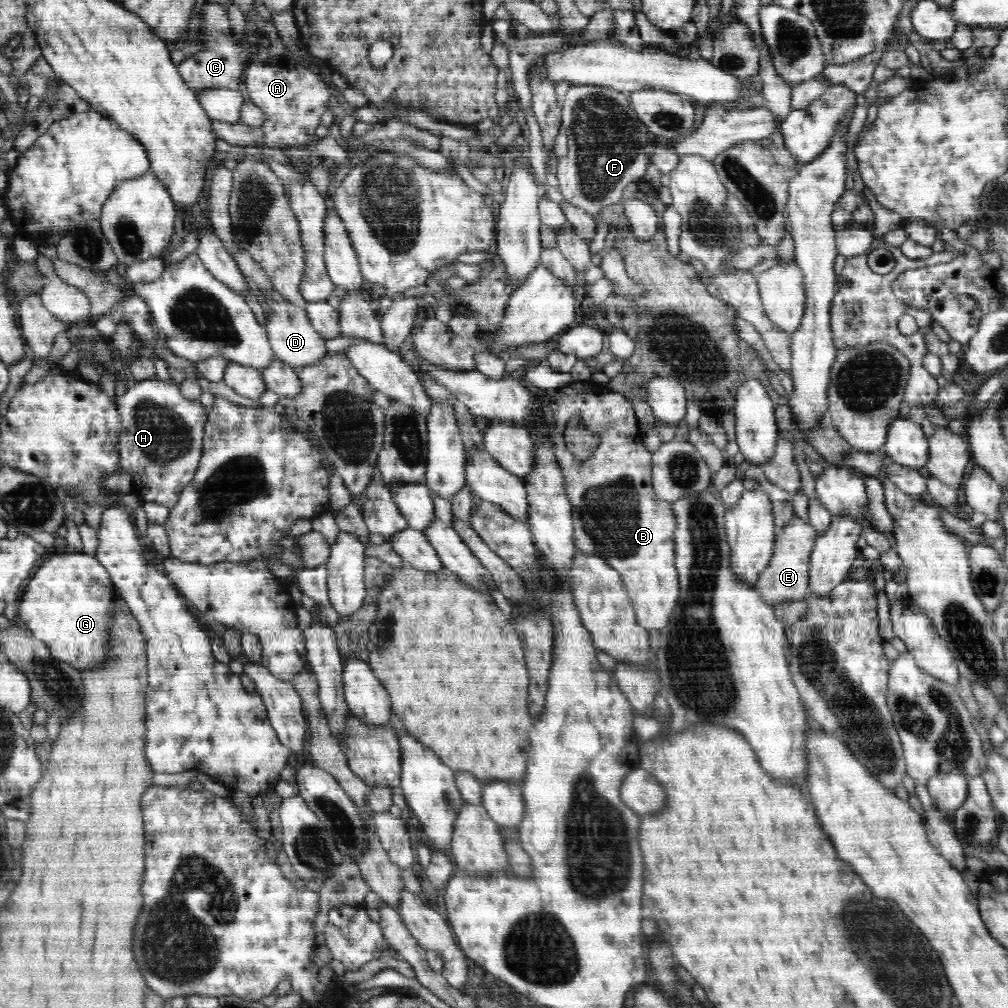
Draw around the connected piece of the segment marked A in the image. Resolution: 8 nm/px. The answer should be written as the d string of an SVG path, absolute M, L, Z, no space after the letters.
M255 62L247 65L243 81L248 88L250 100L262 109L265 119L261 124L263 130L262 147L286 149L289 147L306 147L315 144L320 138L316 136L316 128L320 126L322 114L332 108L332 94L328 84L324 82L319 71L299 62L287 68L269 62Z

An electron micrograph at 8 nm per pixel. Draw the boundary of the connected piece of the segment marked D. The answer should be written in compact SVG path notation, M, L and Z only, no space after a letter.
M278 291L258 292L264 295L268 302L270 317L266 317L265 331L273 350L273 356L298 369L318 362L326 356L326 339L312 326L306 311L289 302Z

